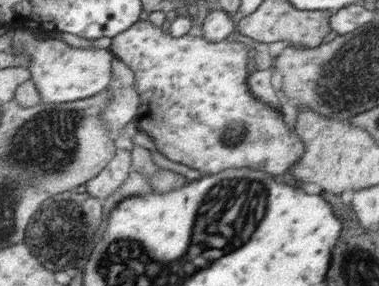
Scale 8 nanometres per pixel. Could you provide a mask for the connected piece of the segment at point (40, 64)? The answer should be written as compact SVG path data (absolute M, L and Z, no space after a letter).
M40 40L33 47L29 64L33 81L41 95L41 103L71 103L96 96L111 87L117 55L111 48L83 49L65 41Z

